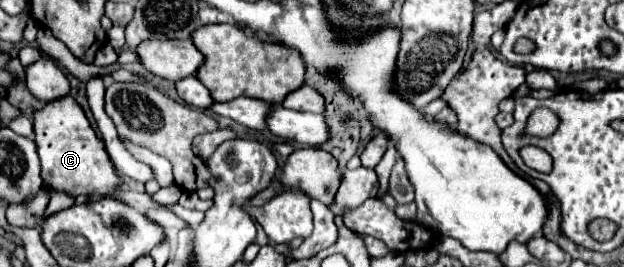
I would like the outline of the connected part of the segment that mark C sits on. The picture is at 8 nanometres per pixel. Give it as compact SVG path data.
M72 96L44 104L34 112L34 134L42 162L42 180L46 190L64 190L66 194L86 194L92 202L110 196L122 186L122 176L114 168L102 138L92 130L84 110Z

